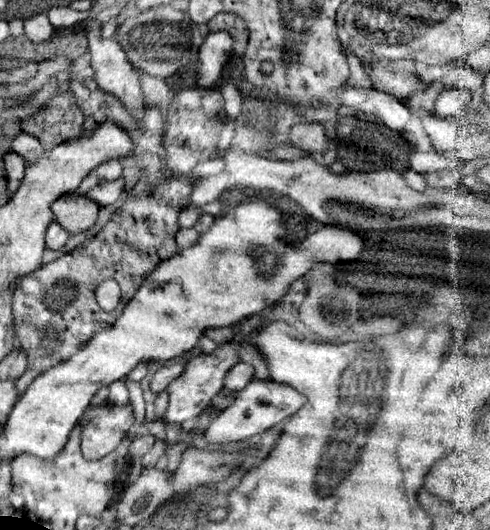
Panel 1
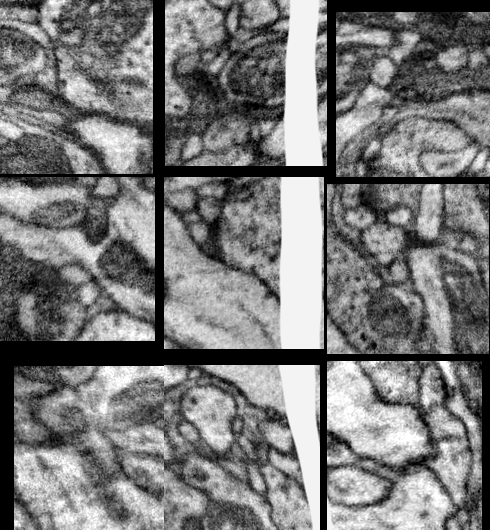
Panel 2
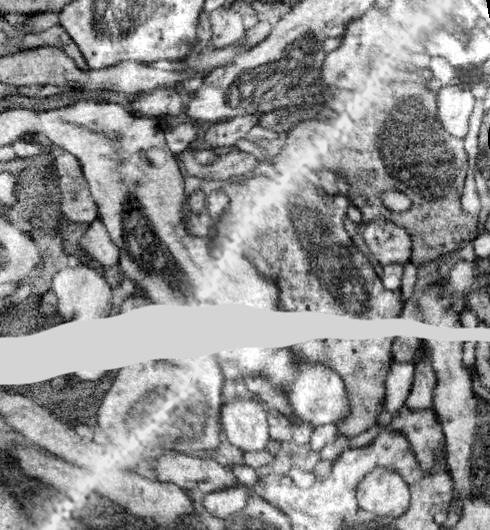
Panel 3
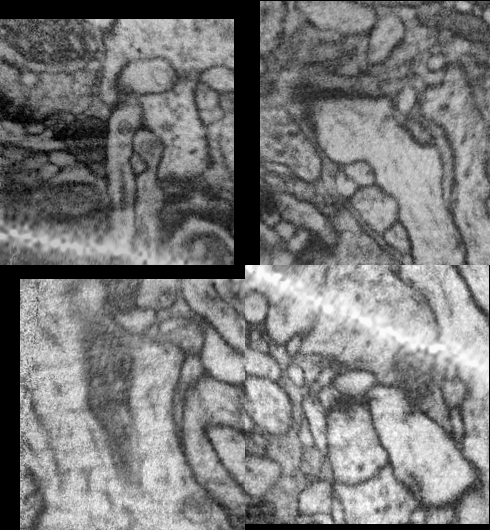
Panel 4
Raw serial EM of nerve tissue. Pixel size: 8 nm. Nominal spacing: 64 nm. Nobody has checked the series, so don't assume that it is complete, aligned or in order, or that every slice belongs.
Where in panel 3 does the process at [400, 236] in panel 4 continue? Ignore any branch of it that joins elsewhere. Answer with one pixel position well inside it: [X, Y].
[392, 279]

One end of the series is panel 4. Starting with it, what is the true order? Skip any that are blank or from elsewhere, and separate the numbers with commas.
4, 1, 2, 3

